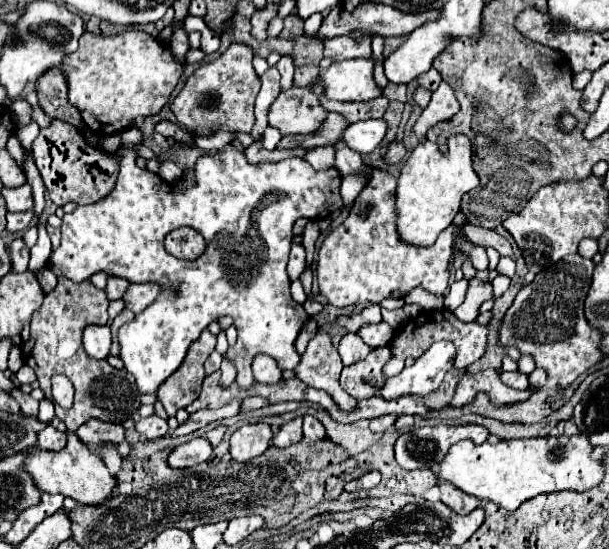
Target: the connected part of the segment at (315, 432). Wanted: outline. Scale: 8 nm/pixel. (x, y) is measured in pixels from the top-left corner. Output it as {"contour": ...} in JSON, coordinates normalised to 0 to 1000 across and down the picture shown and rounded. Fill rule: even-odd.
{"contour":[[[514,756],[498,760],[498,796],[504,803],[527,803],[534,796],[534,778]]]}

